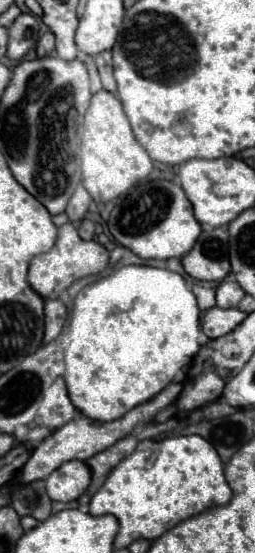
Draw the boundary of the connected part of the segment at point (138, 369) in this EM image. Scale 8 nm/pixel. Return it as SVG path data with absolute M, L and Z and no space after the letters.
M123 266L119 270L115 270L113 274L101 278L99 282L87 286L85 290L81 290L75 298L75 306L73 306L73 314L71 314L71 322L69 322L69 330L67 330L67 340L69 344L65 346L65 382L67 382L67 390L69 390L69 398L73 402L75 408L79 408L85 416L99 420L99 422L109 422L109 420L117 420L121 418L125 412L129 412L131 408L135 408L137 404L143 404L145 400L151 400L153 396L157 396L157 392L161 392L169 382L173 382L173 378L189 366L189 362L193 360L193 356L199 352L201 344L199 344L199 336L201 336L201 310L197 306L197 298L195 294L189 290L187 282L183 280L181 274L165 270L165 268L151 268L151 266Z

